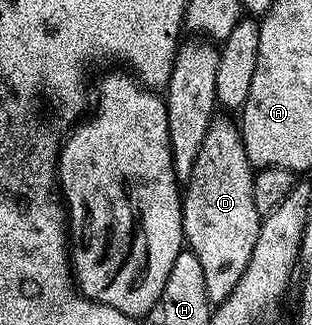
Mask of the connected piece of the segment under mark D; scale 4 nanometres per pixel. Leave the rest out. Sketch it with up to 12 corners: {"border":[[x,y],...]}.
{"border":[[213,119],[185,181],[184,242],[214,306],[262,217],[237,123]]}

